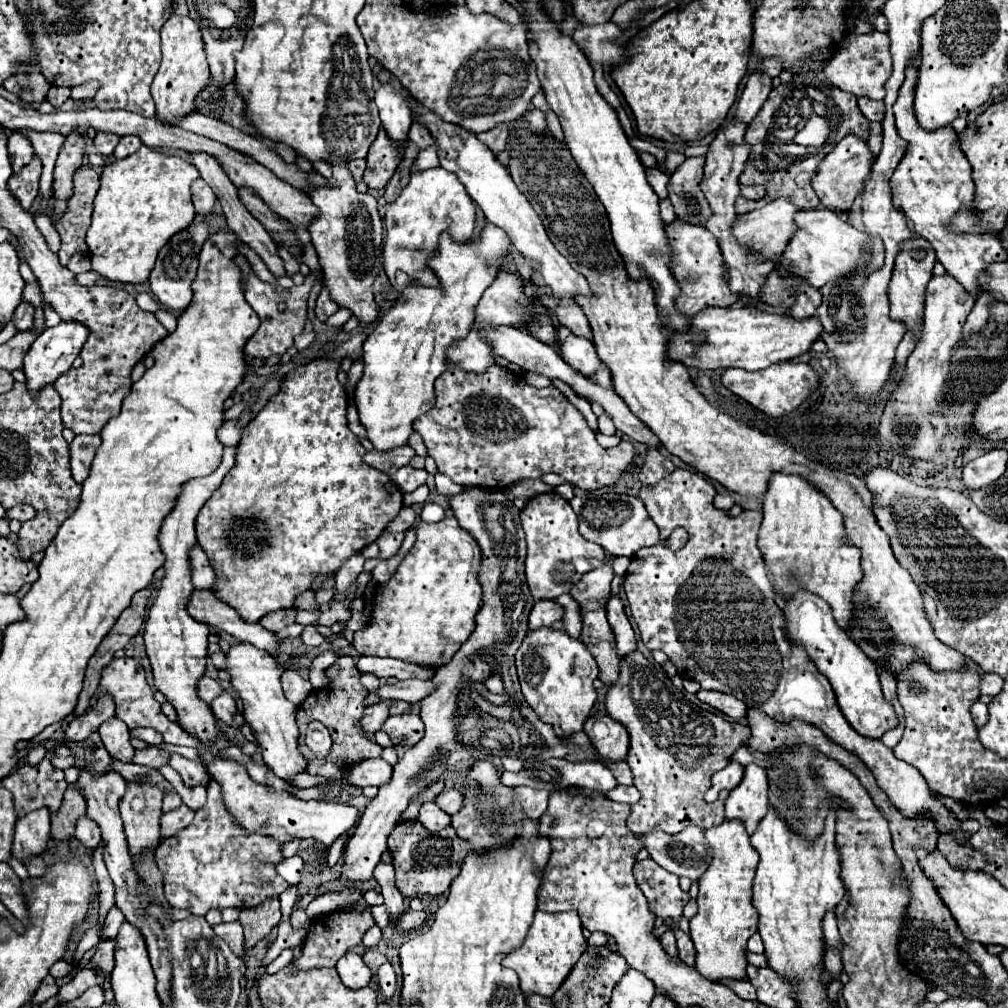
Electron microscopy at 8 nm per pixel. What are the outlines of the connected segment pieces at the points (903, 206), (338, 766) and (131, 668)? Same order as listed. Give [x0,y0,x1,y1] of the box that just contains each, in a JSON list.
[[891,64,1007,295],[297,653,381,781],[97,657,201,747]]

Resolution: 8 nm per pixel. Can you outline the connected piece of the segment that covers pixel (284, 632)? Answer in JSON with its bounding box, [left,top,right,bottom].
[275,623,303,641]

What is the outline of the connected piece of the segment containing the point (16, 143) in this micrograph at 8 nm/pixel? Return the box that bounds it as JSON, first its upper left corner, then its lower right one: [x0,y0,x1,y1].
[9,131,35,175]

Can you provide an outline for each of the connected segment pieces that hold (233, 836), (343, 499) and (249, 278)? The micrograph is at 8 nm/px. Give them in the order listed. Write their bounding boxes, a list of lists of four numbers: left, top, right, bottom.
[[155,781,289,915],[197,333,403,623],[235,257,321,359]]

